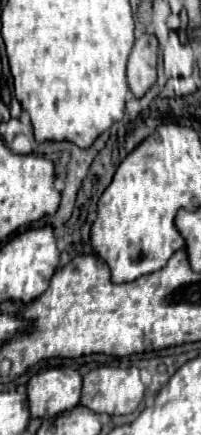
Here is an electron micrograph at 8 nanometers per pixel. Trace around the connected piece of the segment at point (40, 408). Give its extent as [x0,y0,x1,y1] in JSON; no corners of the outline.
[27,367,81,419]

